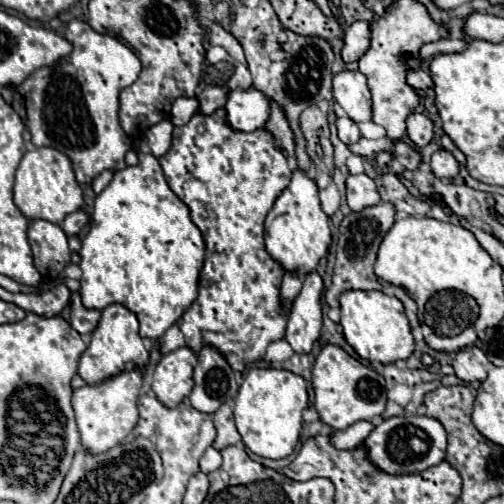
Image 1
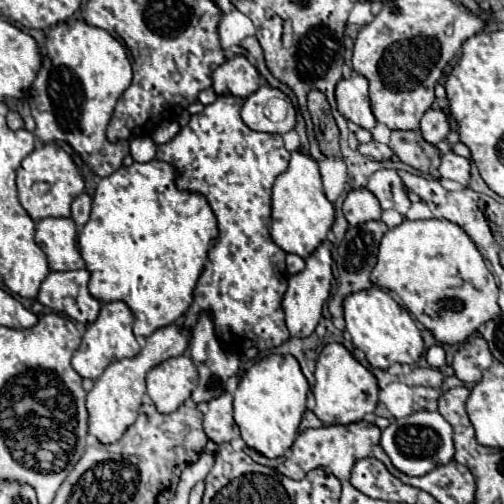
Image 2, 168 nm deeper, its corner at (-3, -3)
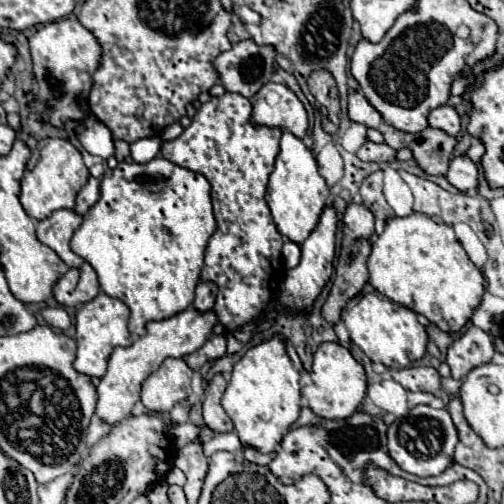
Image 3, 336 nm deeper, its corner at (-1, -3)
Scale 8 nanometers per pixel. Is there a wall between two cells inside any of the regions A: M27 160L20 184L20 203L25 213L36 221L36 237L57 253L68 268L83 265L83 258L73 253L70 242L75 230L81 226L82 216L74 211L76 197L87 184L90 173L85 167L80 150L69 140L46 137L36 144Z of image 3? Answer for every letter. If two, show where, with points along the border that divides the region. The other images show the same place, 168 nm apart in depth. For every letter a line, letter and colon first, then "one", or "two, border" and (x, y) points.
A: two, border (73, 209), (61, 208), (54, 210), (44, 218), (36, 221)

